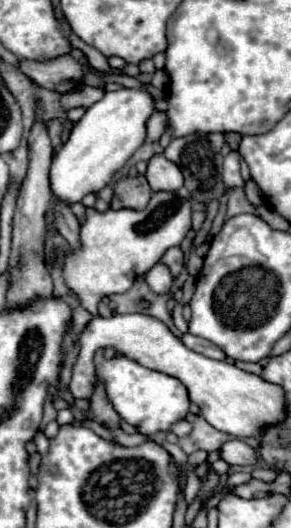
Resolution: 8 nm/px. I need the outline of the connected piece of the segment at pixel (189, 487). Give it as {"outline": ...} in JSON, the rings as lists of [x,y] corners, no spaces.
{"outline":[[[192,466],[188,474],[187,484],[184,490],[184,496],[188,506],[194,501],[200,487],[201,479],[194,473],[196,466]]]}

